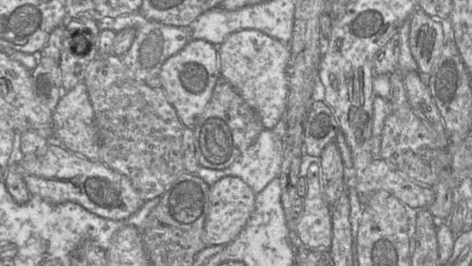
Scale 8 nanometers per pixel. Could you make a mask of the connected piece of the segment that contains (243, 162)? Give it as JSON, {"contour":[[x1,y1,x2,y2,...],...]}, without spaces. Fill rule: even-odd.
{"contour":[[284,117,283,120,280,121,279,127,272,130,263,129,245,153,229,167,222,170,216,170,200,166,197,169,196,174,209,186,226,176,238,177,242,179,255,194,257,194,261,192,270,181,278,178,283,159,283,145]]}

